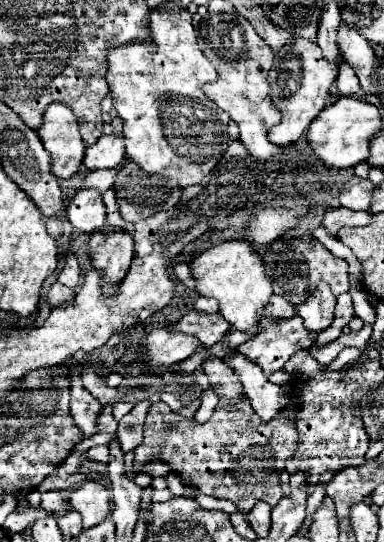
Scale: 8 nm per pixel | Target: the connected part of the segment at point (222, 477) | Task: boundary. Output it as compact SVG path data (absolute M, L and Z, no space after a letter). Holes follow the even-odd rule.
M247 398L239 404L219 400L211 420L197 424L193 418L179 416L171 412L167 404L157 402L147 414L145 440L135 448L133 470L141 472L153 456L161 456L161 462L187 486L209 496L231 500L241 512L249 512L259 500L275 506L283 498L279 474L297 450L297 430L287 424L283 414L265 424L259 418L253 420L251 412L253 408ZM171 420L175 422L175 428L167 428Z

